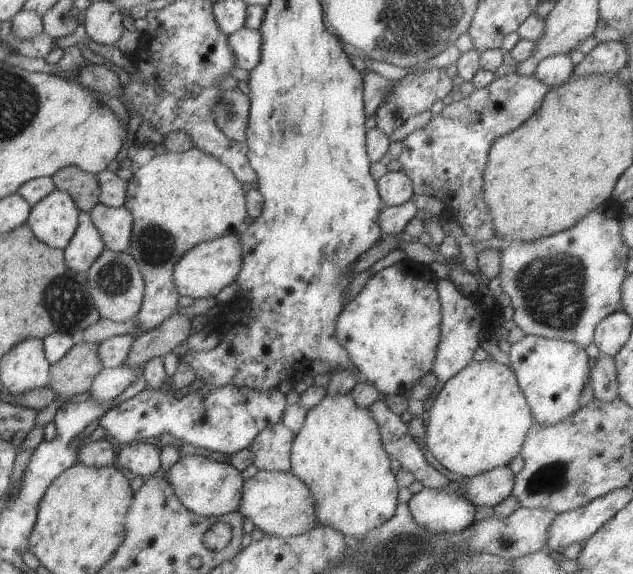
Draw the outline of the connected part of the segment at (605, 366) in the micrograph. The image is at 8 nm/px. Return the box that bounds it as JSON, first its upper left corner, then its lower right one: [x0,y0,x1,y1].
[589,354,617,401]

